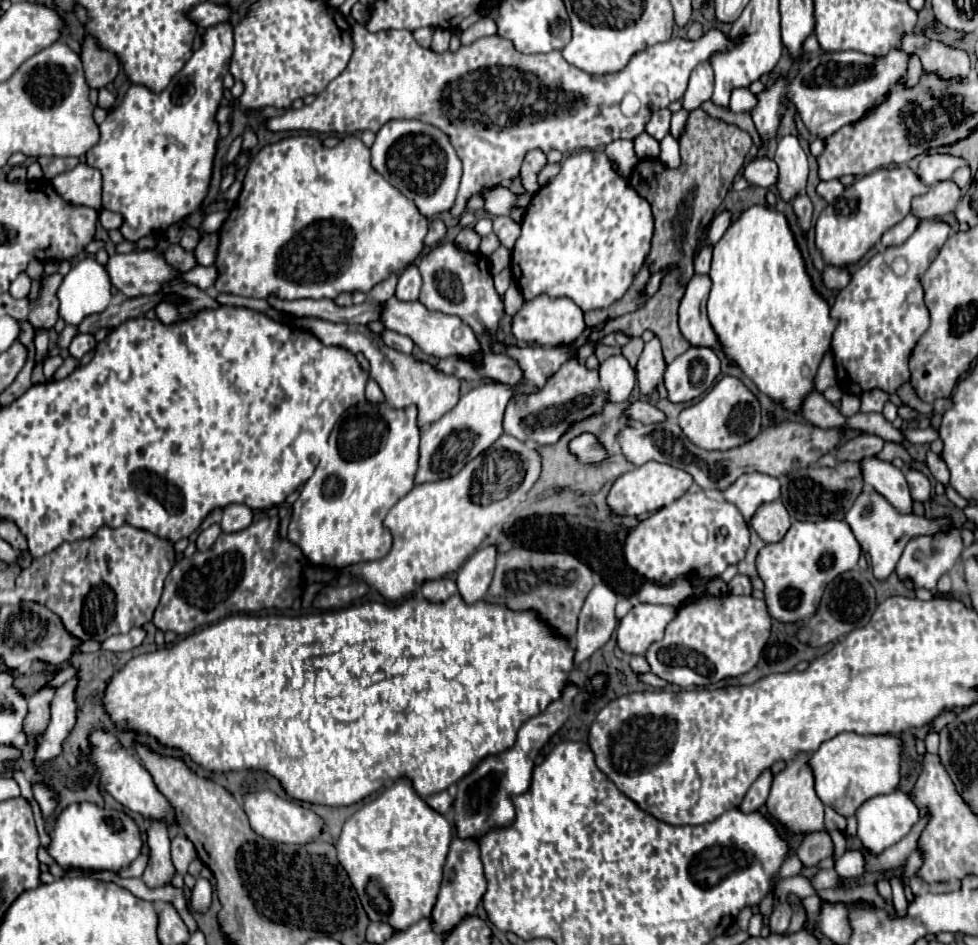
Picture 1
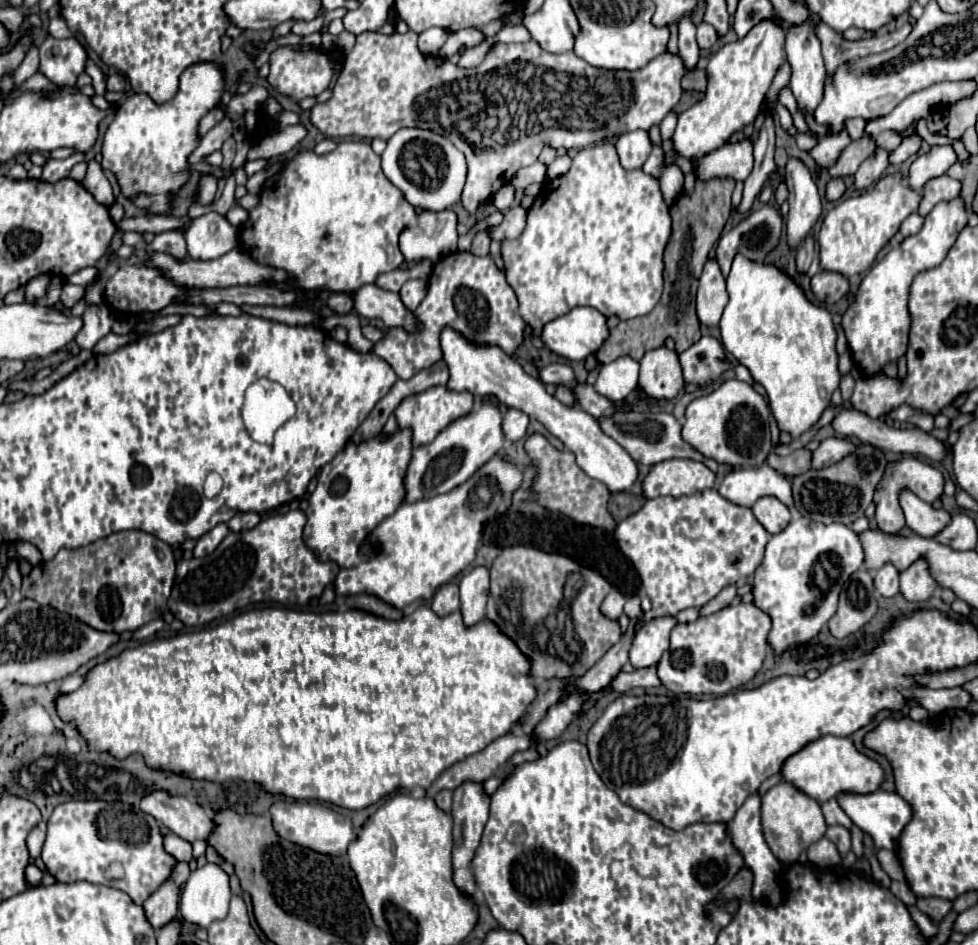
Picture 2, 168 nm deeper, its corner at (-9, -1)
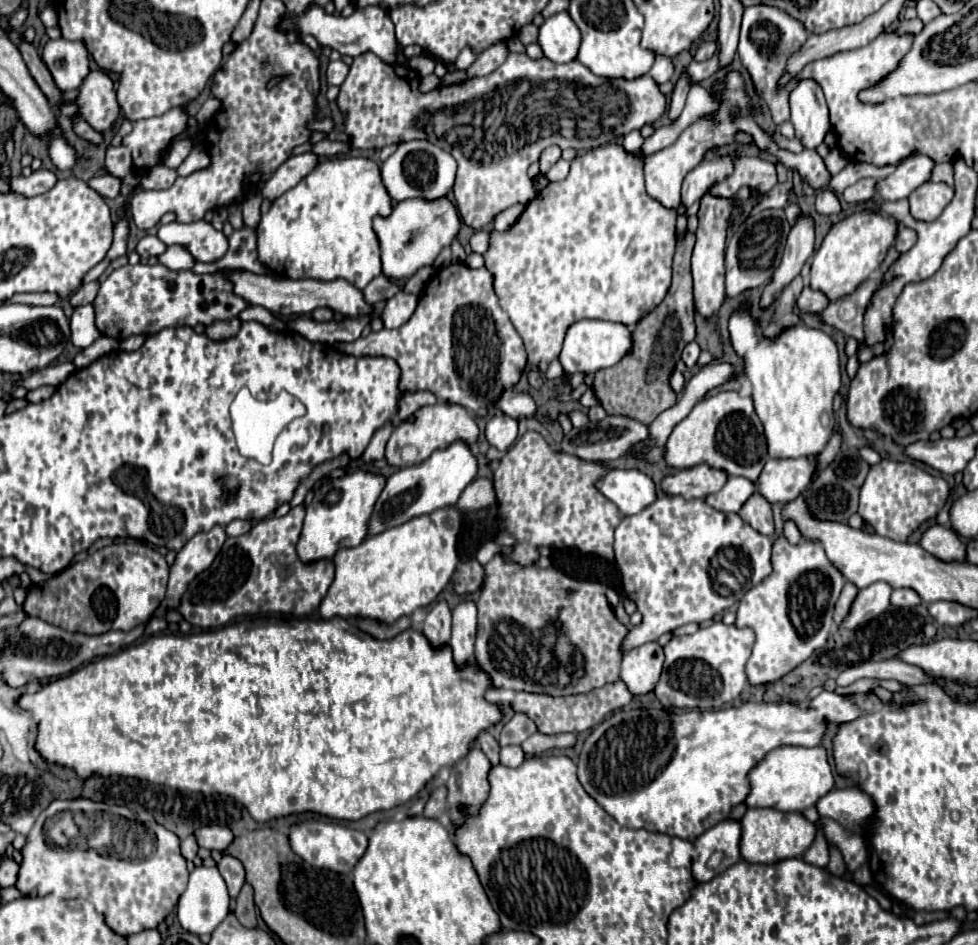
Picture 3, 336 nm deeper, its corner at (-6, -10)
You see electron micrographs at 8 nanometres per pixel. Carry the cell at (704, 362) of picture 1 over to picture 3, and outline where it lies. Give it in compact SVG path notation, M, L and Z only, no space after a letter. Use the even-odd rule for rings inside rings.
M693 341L693 343L689 343L689 345L683 349L681 359L683 359L683 363L685 363L685 365L691 369L691 367L695 367L695 365L697 365L699 353L701 353L701 349L699 349L699 345Z

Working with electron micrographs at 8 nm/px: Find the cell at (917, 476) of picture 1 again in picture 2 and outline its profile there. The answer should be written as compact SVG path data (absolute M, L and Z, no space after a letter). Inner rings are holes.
M906 456L906 458L900 458L900 460L894 460L894 462L888 462L886 464L886 470L884 470L884 476L880 478L878 486L876 486L876 492L874 492L874 504L876 504L876 522L878 522L878 528L884 530L886 533L898 533L905 526L905 517L903 511L899 505L898 496L902 490L910 490L914 492L920 500L924 502L934 502L942 496L942 490L944 490L944 476L940 470L936 470L934 466L914 458L914 456Z

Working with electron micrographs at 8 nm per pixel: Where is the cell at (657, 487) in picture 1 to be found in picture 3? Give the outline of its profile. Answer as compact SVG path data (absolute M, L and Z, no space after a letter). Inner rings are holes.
M695 465L669 473L661 481L661 489L669 495L681 495L685 499L705 499L711 493L717 493L727 481L723 471L711 469L709 465Z

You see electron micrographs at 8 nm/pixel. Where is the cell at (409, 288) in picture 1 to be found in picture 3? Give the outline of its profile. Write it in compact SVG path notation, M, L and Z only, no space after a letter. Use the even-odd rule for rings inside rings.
M397 293L393 299L387 301L385 309L383 309L383 325L387 329L397 329L403 323L409 321L409 317L413 315L417 307L417 295L413 293Z

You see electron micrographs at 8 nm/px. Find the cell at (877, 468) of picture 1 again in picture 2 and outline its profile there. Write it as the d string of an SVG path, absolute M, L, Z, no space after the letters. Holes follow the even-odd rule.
M904 490L900 494L900 506L906 516L906 524L924 538L934 538L938 532L942 532L950 524L950 514L940 508L932 508L928 502L922 502L912 492Z

